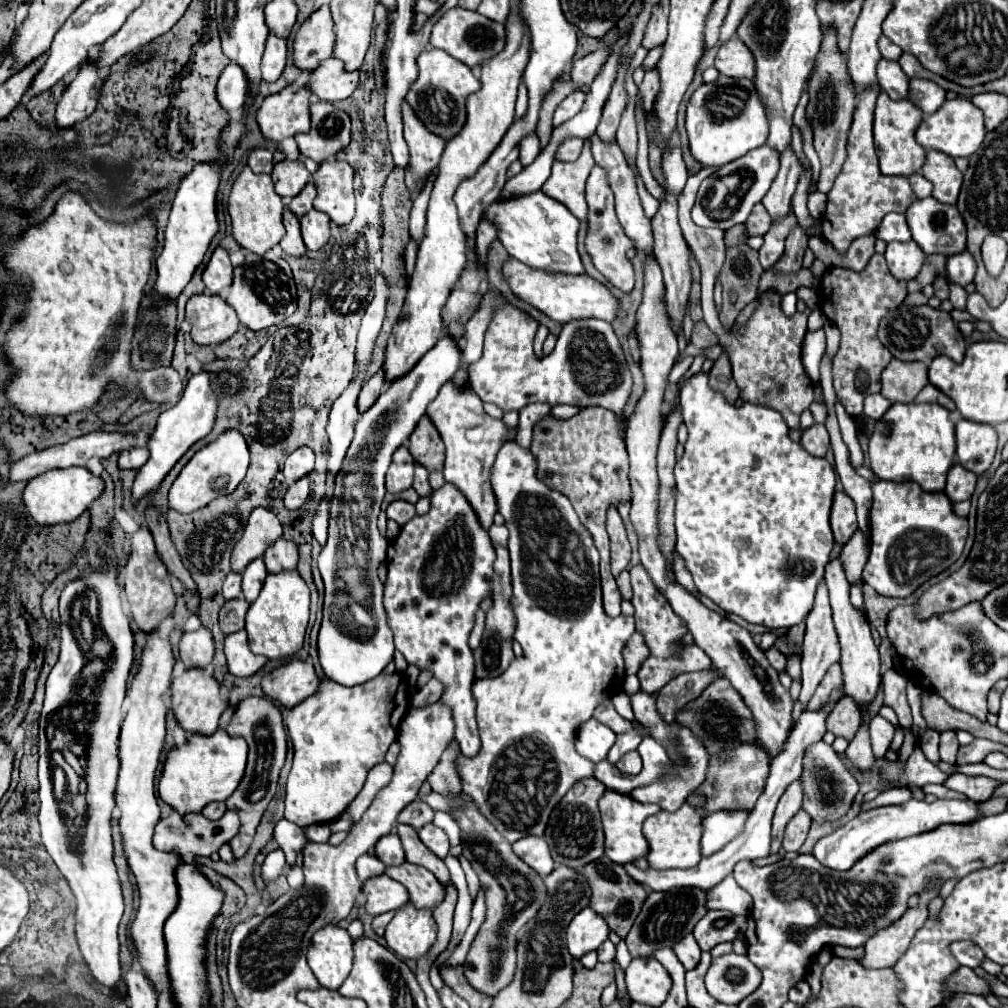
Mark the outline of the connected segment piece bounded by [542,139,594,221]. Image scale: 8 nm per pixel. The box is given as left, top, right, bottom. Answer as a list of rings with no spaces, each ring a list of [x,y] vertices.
[[[586,139],[580,157],[572,163],[554,160],[552,175],[542,187],[546,195],[564,203],[580,221],[586,221],[588,205],[584,199],[584,185],[594,167],[594,159],[590,153],[590,139]]]

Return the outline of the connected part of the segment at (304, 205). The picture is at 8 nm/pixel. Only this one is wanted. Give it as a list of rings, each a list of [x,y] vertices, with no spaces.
[[[310,181],[310,183],[302,189],[302,193],[298,193],[298,197],[290,199],[288,205],[290,205],[290,209],[292,209],[298,217],[302,217],[304,213],[308,213],[308,211],[312,209],[314,197],[316,197],[316,187],[314,187],[314,183]]]

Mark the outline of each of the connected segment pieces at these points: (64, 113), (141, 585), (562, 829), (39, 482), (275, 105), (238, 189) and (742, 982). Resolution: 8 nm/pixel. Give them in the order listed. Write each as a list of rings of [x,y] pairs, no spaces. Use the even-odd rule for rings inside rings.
[[[82,63],[80,71],[64,89],[62,99],[56,107],[58,129],[70,129],[94,113],[96,101],[100,97],[100,87],[96,87],[96,81],[98,69],[92,63]]]
[[[140,527],[140,531],[132,535],[132,555],[126,563],[126,567],[122,569],[122,583],[124,583],[124,593],[126,593],[126,601],[130,605],[132,619],[144,633],[150,633],[174,611],[176,595],[172,591],[166,567],[156,553],[148,527]]]
[[[588,777],[578,781],[570,789],[570,793],[566,793],[566,797],[562,797],[562,801],[554,807],[544,833],[554,863],[570,865],[572,869],[578,869],[604,855],[604,833],[602,833],[600,811],[598,811],[598,799],[602,797],[604,791],[606,787],[598,779]]]
[[[70,467],[70,469],[52,469],[44,475],[38,475],[28,481],[24,489],[24,505],[28,513],[38,521],[40,525],[56,525],[74,521],[80,517],[100,495],[104,493],[104,479],[92,475],[84,467]]]
[[[286,87],[280,93],[266,97],[264,103],[262,103],[262,107],[256,113],[256,121],[260,125],[262,135],[266,139],[274,141],[274,143],[280,143],[286,137],[294,137],[298,133],[306,133],[310,129],[310,111],[308,111],[308,105],[310,105],[310,91],[306,87],[302,87],[296,93],[292,91],[292,87]]]
[[[248,167],[240,171],[236,177],[230,197],[228,197],[228,213],[232,219],[232,235],[234,241],[248,249],[250,253],[264,255],[268,249],[280,243],[282,239],[282,197],[276,195],[274,183],[270,175],[256,175]]]
[[[722,955],[712,959],[706,973],[706,989],[720,1003],[734,1003],[752,995],[762,981],[758,967],[742,955]]]

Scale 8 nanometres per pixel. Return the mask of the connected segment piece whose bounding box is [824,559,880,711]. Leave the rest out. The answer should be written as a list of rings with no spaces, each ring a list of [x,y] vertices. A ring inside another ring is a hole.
[[[834,559],[826,565],[824,581],[830,591],[830,605],[834,615],[834,627],[840,641],[840,667],[842,667],[842,683],[844,693],[854,699],[854,703],[860,707],[860,711],[866,709],[876,699],[876,693],[880,689],[880,659],[878,659],[878,647],[874,645],[870,627],[866,623],[864,613],[858,613],[850,605],[850,583],[846,581],[844,569],[840,559]]]

